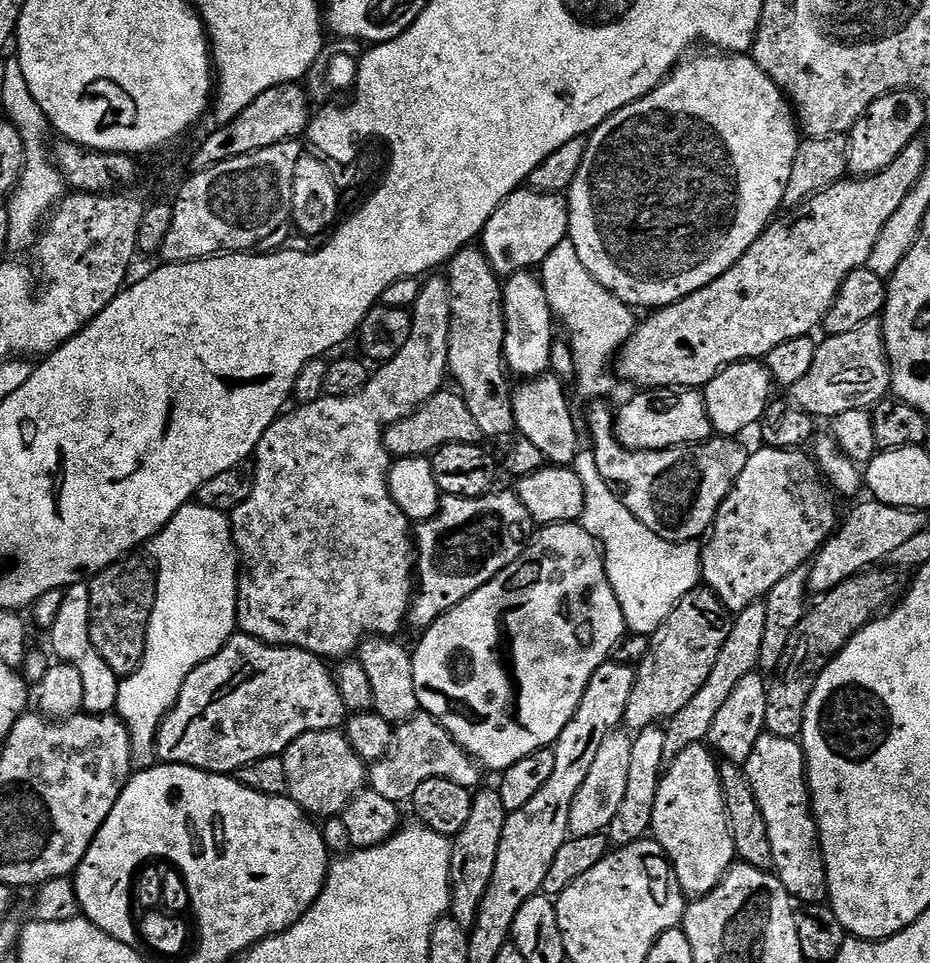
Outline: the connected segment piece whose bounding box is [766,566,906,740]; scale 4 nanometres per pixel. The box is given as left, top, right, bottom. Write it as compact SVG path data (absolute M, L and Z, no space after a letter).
M873 566L856 576L851 576L846 582L842 582L834 590L823 593L820 600L811 605L808 613L798 622L794 634L790 634L790 642L786 642L786 654L782 654L782 662L771 673L768 680L768 697L766 698L766 732L767 735L778 738L797 739L802 734L802 726L806 718L806 702L822 674L826 670L828 661L834 659L848 640L854 638L854 634L861 632L874 620L879 620L903 597L906 591L905 581L900 581L901 573L888 566Z

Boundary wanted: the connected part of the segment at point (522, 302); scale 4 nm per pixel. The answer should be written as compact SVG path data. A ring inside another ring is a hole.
M531 271L516 272L503 281L504 286L504 363L513 377L531 378L545 375L552 366L552 324L554 317L550 302L546 302L546 290L539 275Z

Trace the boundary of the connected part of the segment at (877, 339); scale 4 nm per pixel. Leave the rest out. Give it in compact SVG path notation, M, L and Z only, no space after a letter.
M874 319L858 326L858 330L850 330L850 334L821 339L816 345L814 366L790 390L790 399L811 416L831 418L846 414L846 410L871 409L889 395L891 387L884 325Z

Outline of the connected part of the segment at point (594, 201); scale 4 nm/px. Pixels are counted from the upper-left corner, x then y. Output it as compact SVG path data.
M693 55L685 59L673 68L672 75L653 92L646 94L638 102L618 110L606 122L597 126L587 137L588 149L584 151L582 166L566 193L568 239L574 242L574 250L578 250L578 258L582 258L582 266L586 266L586 270L590 270L592 277L602 286L606 286L610 294L626 302L633 310L665 308L668 304L678 302L702 290L707 284L726 274L726 270L734 267L742 258L742 254L746 254L746 250L750 250L753 242L768 229L768 225L772 223L774 217L781 211L779 208L784 204L786 186L790 182L790 169L794 167L794 154L802 139L794 109L789 104L788 97L756 65L751 55L712 55L716 56L694 57Z

